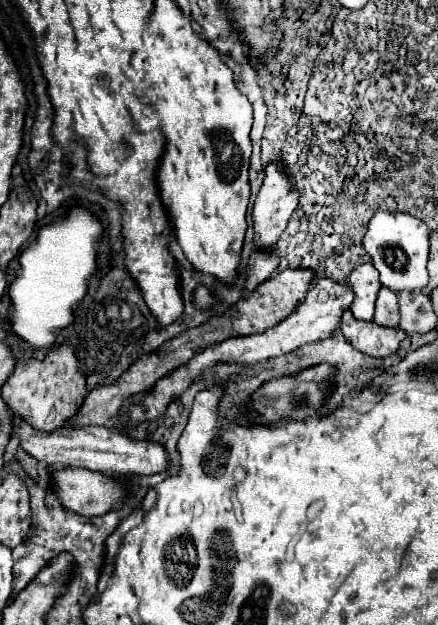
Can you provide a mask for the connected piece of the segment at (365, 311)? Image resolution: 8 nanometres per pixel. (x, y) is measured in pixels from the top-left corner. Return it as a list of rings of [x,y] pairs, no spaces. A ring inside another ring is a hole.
[[[363,263],[349,273],[347,285],[351,287],[351,291],[355,295],[355,299],[349,307],[353,317],[361,319],[361,321],[371,321],[373,311],[375,311],[375,295],[381,289],[379,271],[375,271],[373,263]]]

